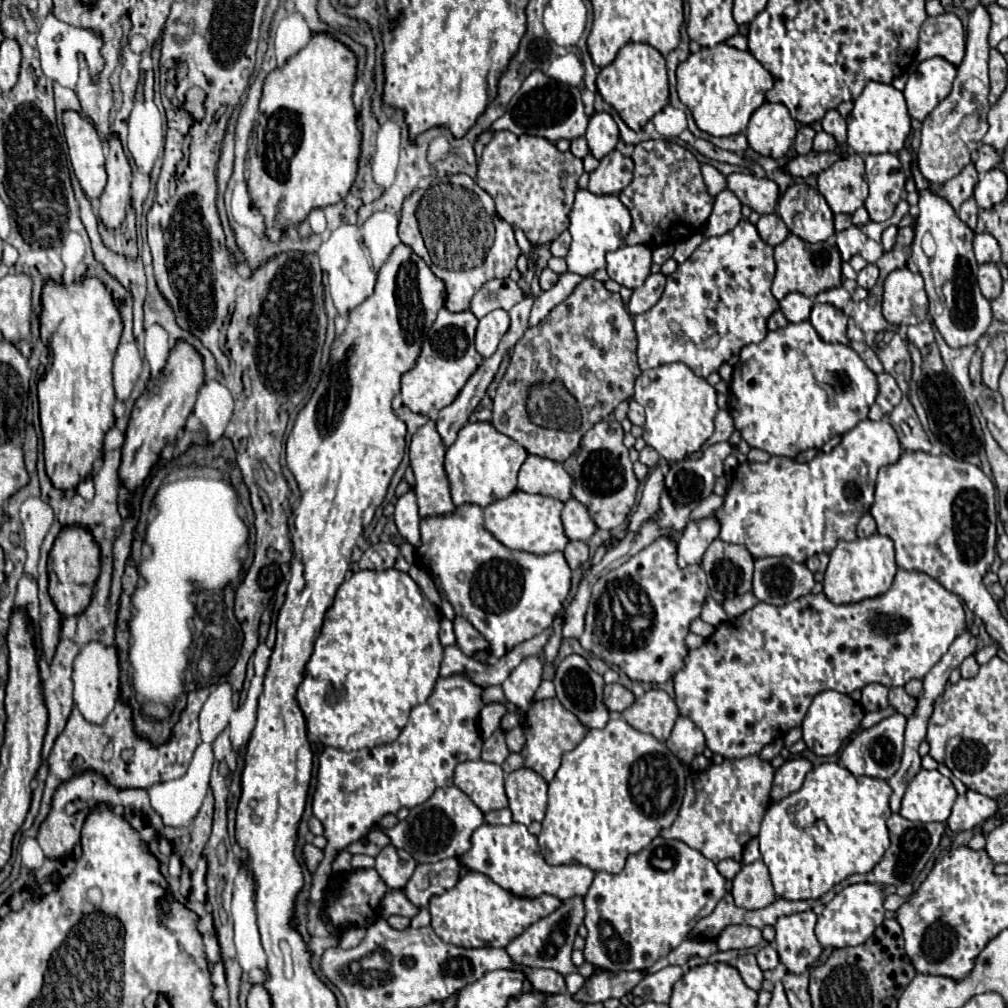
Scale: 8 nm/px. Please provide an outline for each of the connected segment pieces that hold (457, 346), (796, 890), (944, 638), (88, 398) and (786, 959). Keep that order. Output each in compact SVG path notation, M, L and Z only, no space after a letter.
M447 308L439 310L435 324L429 330L429 336L423 344L421 356L415 368L401 376L401 398L403 404L417 414L429 414L431 410L439 410L449 406L465 382L475 374L483 358L475 350L475 328L477 318L471 310L467 312L447 312Z
M825 762L811 768L801 790L771 804L761 822L757 838L761 842L761 858L771 872L775 894L785 900L817 900L847 876L867 874L889 848L889 832L885 824L891 816L889 796L891 786L885 780L853 776L837 762Z
M897 570L893 586L875 598L865 598L861 602L853 602L853 604L833 604L827 600L827 596L821 594L807 594L801 596L789 604L783 606L773 606L767 602L759 602L757 606L753 606L751 610L747 610L745 614L741 614L739 618L735 618L733 622L721 622L719 630L715 628L715 632L705 640L705 644L697 650L691 650L685 658L685 666L683 670L679 670L673 676L673 684L675 684L675 702L679 708L679 714L689 716L705 734L707 740L707 748L713 754L721 754L723 758L745 758L745 756L753 756L759 754L763 746L767 746L769 742L781 738L787 734L787 730L801 726L801 720L807 712L807 708L811 706L811 700L823 692L823 690L835 690L835 692L843 692L843 694L851 694L853 690L861 690L871 682L879 682L883 686L905 686L909 680L913 678L923 678L939 660L941 656L947 652L947 648L951 646L951 642L955 640L955 636L959 636L965 630L965 612L963 612L963 600L945 590L935 578L931 578L925 572L917 572L917 570Z
M83 276L71 284L47 280L43 284L41 304L41 338L47 340L51 352L51 364L39 380L45 468L55 488L73 490L79 480L91 476L93 464L103 450L103 436L115 424L111 366L123 320L111 292L95 276Z
M805 910L791 916L781 916L775 924L775 946L781 962L789 972L801 974L817 962L823 948L815 938L815 912Z

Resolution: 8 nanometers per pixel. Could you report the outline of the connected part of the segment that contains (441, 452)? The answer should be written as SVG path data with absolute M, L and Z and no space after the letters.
M429 420L425 426L421 426L411 440L411 466L415 472L415 494L417 494L417 502L419 502L419 514L421 516L429 516L429 514L439 514L439 512L453 512L455 504L451 500L449 494L449 480L443 468L443 458L445 458L447 446L443 444L441 436L435 430L435 422Z

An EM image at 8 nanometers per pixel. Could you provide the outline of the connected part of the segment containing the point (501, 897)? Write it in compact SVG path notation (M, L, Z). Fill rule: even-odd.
M467 872L455 888L431 898L429 914L431 928L447 944L463 948L483 948L495 944L497 948L501 948L523 934L527 926L557 910L559 904L561 900L555 900L555 896L541 896L539 900L519 900L517 896L511 896L511 892L503 892L503 888L499 888L489 876Z

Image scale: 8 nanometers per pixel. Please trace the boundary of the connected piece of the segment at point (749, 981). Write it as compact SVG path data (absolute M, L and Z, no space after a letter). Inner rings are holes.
M743 954L743 956L739 956L735 968L739 970L741 978L745 980L745 984L747 984L749 988L753 988L753 990L761 990L763 972L761 972L761 968L757 966L755 954Z

